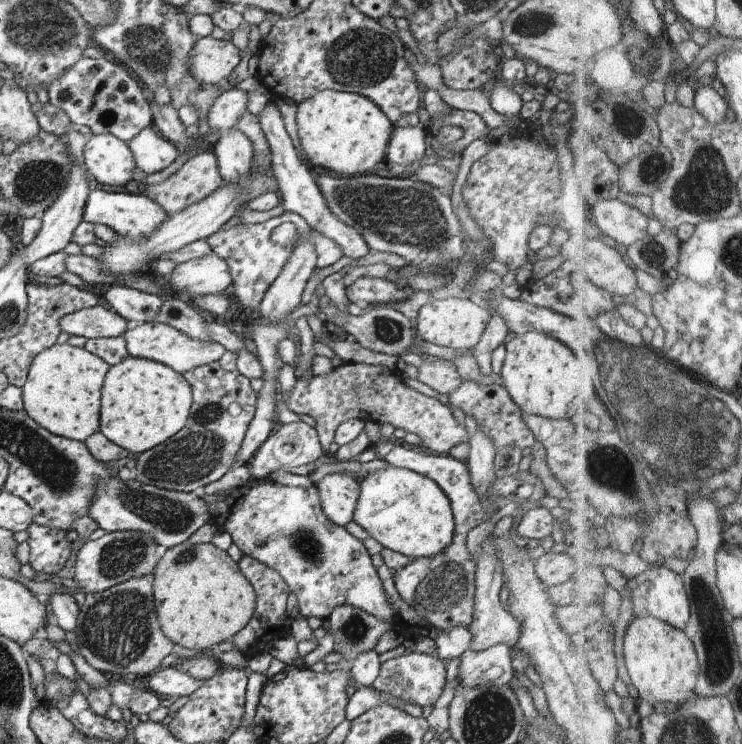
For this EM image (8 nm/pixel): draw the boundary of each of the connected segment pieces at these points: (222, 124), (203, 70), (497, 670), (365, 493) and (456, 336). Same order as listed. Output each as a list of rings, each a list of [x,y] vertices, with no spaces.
[[[235,87],[222,93],[209,109],[207,118],[210,129],[228,132],[228,130],[236,128],[237,122],[247,111],[248,102],[248,92]]]
[[[211,35],[198,38],[190,52],[191,76],[198,82],[216,85],[230,80],[241,61],[240,50],[229,40],[216,40]]]
[[[500,643],[473,654],[463,652],[460,656],[460,684],[456,690],[486,684],[508,685],[514,678],[511,649]]]
[[[392,465],[370,475],[361,474],[357,476],[357,479],[359,480],[359,498],[353,521],[364,528],[368,535],[383,548],[414,559],[438,556],[440,552],[444,552],[446,546],[450,546],[454,538],[454,515],[446,493],[431,477]]]
[[[432,298],[418,311],[415,329],[426,342],[431,342],[454,350],[473,348],[480,342],[483,332],[490,322],[490,312],[475,298]]]

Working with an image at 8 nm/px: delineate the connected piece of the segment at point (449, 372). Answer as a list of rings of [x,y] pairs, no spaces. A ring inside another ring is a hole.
[[[445,359],[435,362],[424,361],[424,364],[417,369],[418,381],[433,388],[441,396],[449,396],[463,381],[453,361]]]

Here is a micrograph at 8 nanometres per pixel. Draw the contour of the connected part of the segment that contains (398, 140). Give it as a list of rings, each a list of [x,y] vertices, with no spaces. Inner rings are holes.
[[[420,126],[398,127],[392,130],[387,147],[387,163],[409,165],[420,162],[430,150],[426,147],[426,129]]]

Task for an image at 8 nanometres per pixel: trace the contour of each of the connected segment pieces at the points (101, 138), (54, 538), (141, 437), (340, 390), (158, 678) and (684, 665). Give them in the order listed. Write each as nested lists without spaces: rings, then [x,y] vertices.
[[[91,134],[84,146],[84,168],[104,186],[124,186],[136,170],[130,148],[112,134]]]
[[[32,523],[27,529],[31,554],[29,564],[36,572],[55,574],[64,568],[71,555],[66,532]]]
[[[128,356],[119,364],[110,367],[103,381],[99,432],[102,432],[107,440],[124,448],[131,456],[136,457],[154,449],[157,445],[162,446],[168,438],[184,428],[190,417],[192,404],[192,390],[182,374],[161,363]]]
[[[343,363],[337,368],[333,368],[330,374],[325,376],[314,376],[312,379],[298,381],[290,394],[288,407],[295,413],[307,413],[316,421],[315,430],[317,431],[324,453],[329,452],[330,444],[335,442],[335,433],[340,424],[349,419],[363,419],[365,422],[372,420],[379,424],[390,423],[395,428],[404,428],[406,432],[413,432],[420,436],[423,446],[430,452],[448,455],[450,450],[460,444],[469,442],[470,436],[466,426],[456,422],[452,409],[448,407],[448,402],[441,398],[434,398],[419,393],[414,388],[406,386],[403,382],[401,373],[384,372],[380,366],[366,365],[363,363]]]
[[[176,665],[164,668],[164,670],[158,669],[148,677],[148,686],[151,692],[171,698],[190,696],[204,682],[198,681],[182,669],[177,669]]]
[[[656,616],[635,617],[625,637],[625,660],[641,698],[652,704],[688,702],[695,694],[702,674],[698,648],[687,630]]]

